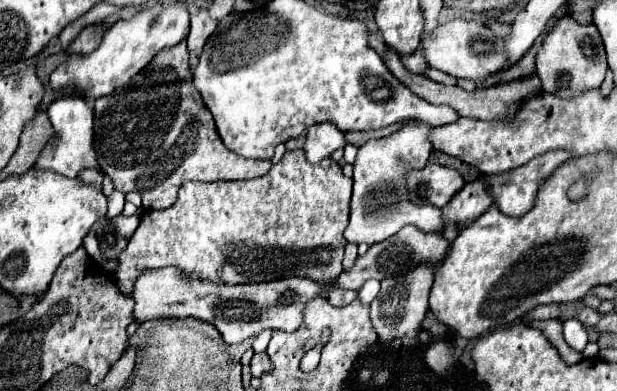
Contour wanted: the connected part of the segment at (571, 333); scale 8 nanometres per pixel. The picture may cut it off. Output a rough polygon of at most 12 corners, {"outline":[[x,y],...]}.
{"outline":[[567,319],[563,329],[565,341],[583,351],[587,329],[577,319]]}

